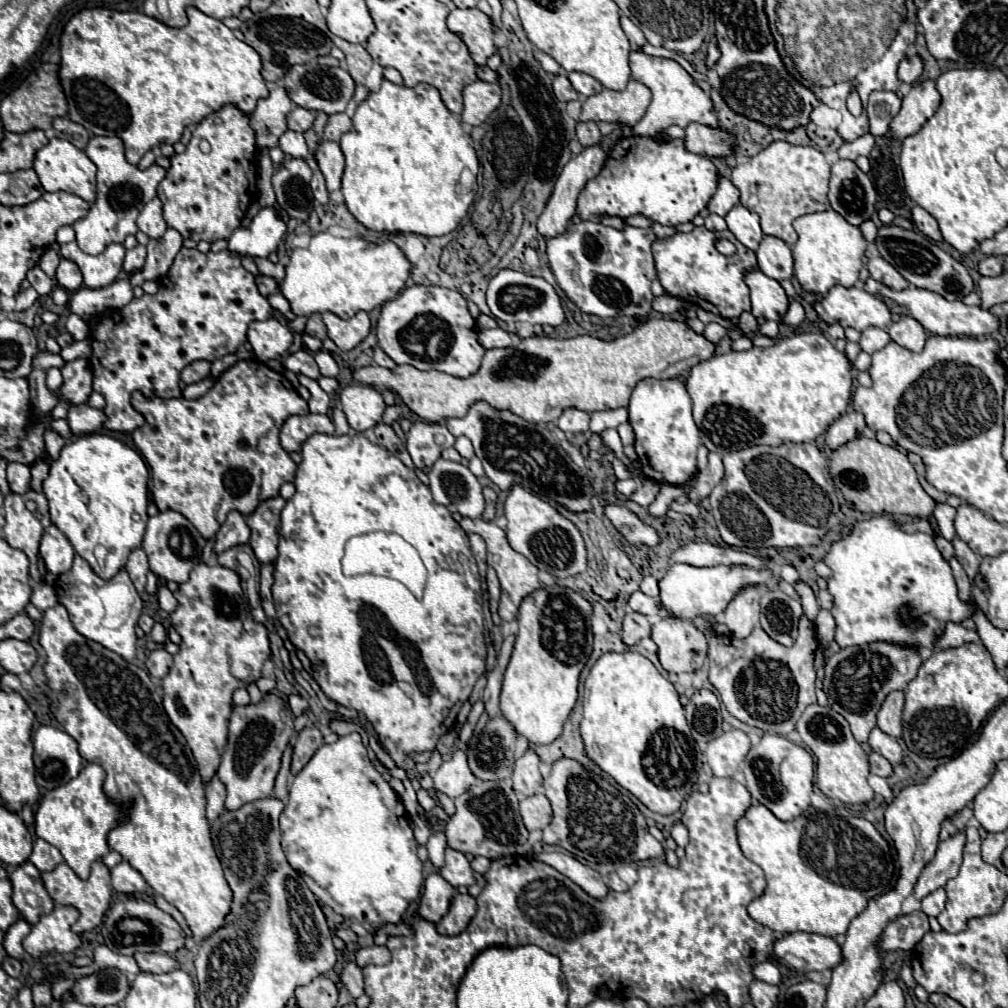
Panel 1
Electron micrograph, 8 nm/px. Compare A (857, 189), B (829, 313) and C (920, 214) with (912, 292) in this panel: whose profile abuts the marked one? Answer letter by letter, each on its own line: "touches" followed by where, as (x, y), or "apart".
A: apart
B: touches (877, 296)
C: apart

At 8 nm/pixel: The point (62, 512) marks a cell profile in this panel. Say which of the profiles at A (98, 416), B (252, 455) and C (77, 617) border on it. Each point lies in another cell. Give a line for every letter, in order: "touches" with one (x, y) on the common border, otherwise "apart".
A: touches (87, 433)
B: touches (149, 486)
C: touches (94, 571)

